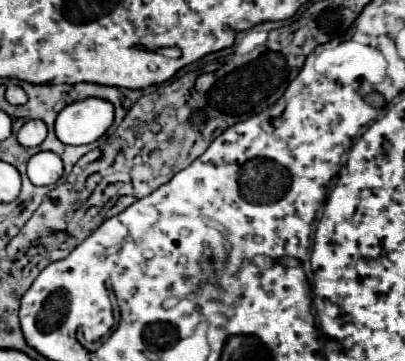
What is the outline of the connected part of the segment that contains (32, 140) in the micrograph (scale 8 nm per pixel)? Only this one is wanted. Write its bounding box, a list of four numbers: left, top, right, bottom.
[17,120,47,146]

